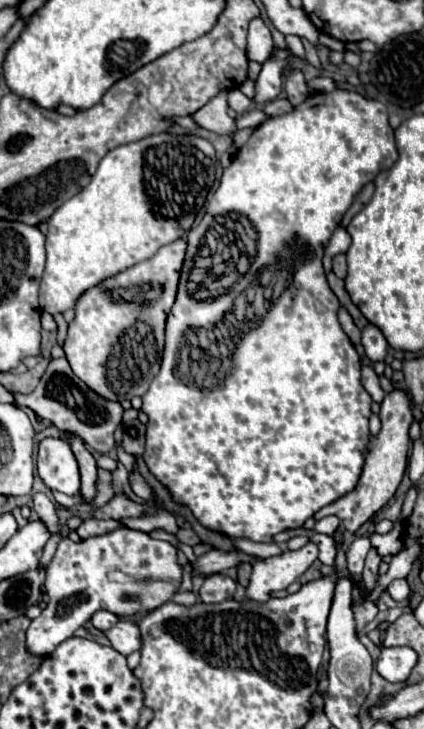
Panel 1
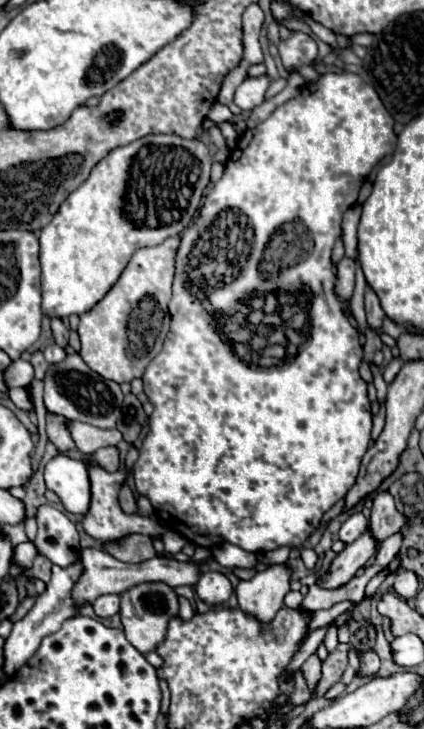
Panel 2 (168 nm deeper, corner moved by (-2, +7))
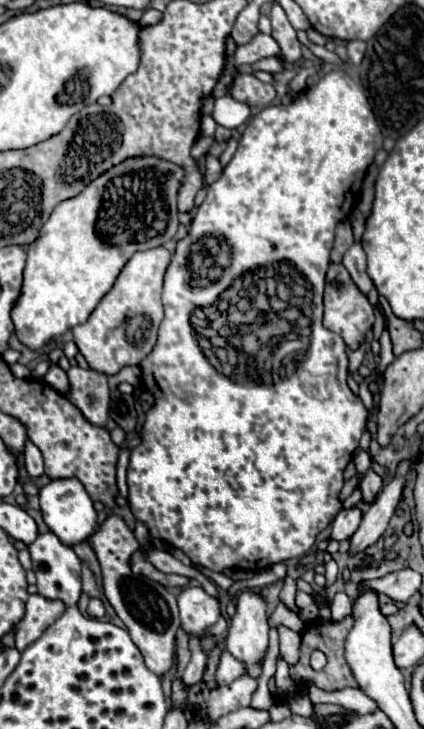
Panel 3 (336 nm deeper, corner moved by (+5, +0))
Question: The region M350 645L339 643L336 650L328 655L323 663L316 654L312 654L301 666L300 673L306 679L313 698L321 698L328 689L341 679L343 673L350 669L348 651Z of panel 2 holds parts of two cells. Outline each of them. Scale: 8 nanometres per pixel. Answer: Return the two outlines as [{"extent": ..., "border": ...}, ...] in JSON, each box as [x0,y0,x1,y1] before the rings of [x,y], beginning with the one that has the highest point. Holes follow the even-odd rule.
[{"extent":[311,643,350,698],"border":[[[339,643],[336,650],[328,655],[328,658],[321,663],[321,677],[316,685],[314,692],[311,692],[313,698],[321,698],[328,689],[335,685],[341,679],[343,673],[350,669],[348,660],[348,651],[350,645]]]},{"extent":[300,654,321,692],"border":[[[312,654],[301,666],[300,673],[306,679],[310,692],[314,692],[321,677],[321,662],[316,654]]]}]

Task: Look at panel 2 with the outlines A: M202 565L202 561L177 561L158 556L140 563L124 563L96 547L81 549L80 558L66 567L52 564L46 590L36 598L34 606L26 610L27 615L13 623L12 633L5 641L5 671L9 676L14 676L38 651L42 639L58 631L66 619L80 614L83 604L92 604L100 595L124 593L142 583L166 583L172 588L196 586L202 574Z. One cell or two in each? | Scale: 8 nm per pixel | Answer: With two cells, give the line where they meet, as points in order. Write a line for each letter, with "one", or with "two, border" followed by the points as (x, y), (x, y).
A: two, border (80, 557), (83, 571), (71, 591), (71, 596), (82, 605)

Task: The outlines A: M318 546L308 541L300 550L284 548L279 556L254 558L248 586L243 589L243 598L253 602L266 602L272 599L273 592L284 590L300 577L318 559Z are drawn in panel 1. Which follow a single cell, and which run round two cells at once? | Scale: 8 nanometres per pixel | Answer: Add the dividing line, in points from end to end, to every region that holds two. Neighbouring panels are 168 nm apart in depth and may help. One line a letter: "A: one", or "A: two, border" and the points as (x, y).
A: one

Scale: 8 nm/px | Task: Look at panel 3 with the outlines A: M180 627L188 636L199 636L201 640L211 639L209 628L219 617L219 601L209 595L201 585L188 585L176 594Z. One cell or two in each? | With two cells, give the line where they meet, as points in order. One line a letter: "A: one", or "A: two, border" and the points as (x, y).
A: one

